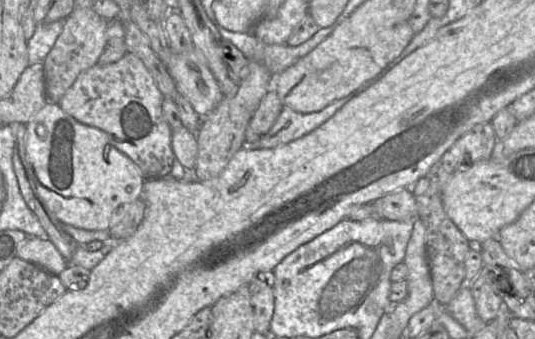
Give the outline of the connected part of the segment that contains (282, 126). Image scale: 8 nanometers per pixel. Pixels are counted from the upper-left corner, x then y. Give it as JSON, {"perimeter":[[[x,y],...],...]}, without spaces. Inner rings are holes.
{"perimeter":[[[357,90],[317,112],[300,113],[282,106],[278,117],[268,132],[261,135],[254,145],[246,146],[246,148],[275,148],[310,133],[332,117],[344,104],[357,96]]]}

